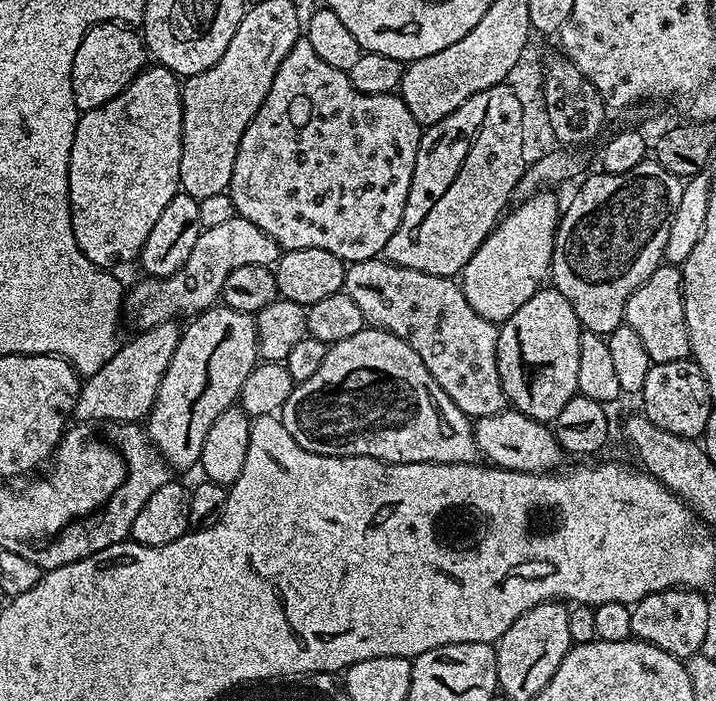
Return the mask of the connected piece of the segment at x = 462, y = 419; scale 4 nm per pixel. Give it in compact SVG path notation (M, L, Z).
M366 326L358 334L354 334L354 338L346 338L346 342L331 345L322 366L318 366L318 371L313 376L299 381L293 387L290 398L286 398L278 415L280 421L286 426L286 430L290 430L290 438L294 438L294 442L298 442L298 446L302 446L302 450L319 456L365 456L383 460L386 464L413 464L414 462L475 464L478 460L473 421L462 410L458 410L458 406L454 406L450 394L446 394L446 390L442 390L442 386L438 386L438 382L434 382L430 370L426 370L426 366L422 366L422 358L418 358L418 354L414 354L414 350L410 350L408 343L380 328Z

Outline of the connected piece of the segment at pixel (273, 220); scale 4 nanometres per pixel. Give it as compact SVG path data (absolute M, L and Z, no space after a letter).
M301 38L290 46L290 54L282 58L282 66L278 66L278 74L274 74L274 82L270 82L270 94L262 102L258 114L246 126L240 139L238 154L234 158L234 174L230 174L227 194L234 202L236 215L246 218L246 222L254 222L262 234L270 234L274 242L284 252L294 250L330 250L338 259L345 262L353 260L374 260L383 253L386 242L398 230L402 222L402 214L406 210L406 198L410 194L410 182L414 178L414 158L418 158L418 146L422 135L422 125L410 114L410 106L398 94L362 94L350 82L347 72L334 70L327 62L322 62L314 51L314 46L306 38Z

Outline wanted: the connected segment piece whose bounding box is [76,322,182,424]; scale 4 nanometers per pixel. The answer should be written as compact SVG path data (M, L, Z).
M169 322L137 331L136 337L129 344L121 343L114 358L110 358L110 362L106 362L98 374L87 377L81 383L76 399L79 419L84 422L113 420L119 424L143 421L154 406L158 386L162 386L170 358L174 358L181 331L179 323Z

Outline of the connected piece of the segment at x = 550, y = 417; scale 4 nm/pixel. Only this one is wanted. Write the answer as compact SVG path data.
M554 286L541 287L530 298L530 302L522 302L510 318L499 325L500 333L496 339L496 357L498 358L498 374L502 378L504 399L515 411L526 414L535 420L555 422L558 414L562 414L562 406L577 395L578 386L578 342L581 327L578 314L574 314L574 306L562 298L562 294Z

